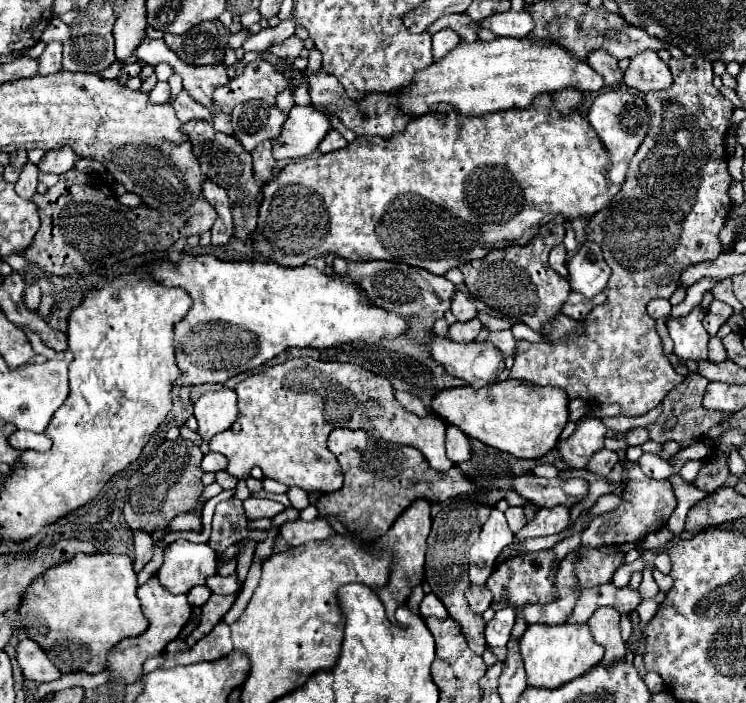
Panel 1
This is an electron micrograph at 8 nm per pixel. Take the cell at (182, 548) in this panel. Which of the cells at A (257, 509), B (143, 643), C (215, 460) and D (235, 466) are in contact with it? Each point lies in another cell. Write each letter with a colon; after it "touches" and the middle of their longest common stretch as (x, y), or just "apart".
A: apart
B: touches (168, 588)
C: apart
D: apart

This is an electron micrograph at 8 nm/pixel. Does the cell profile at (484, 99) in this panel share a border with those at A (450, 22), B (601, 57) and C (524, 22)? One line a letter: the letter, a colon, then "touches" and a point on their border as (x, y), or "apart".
A: touches (470, 41)
B: touches (595, 72)
C: touches (511, 37)

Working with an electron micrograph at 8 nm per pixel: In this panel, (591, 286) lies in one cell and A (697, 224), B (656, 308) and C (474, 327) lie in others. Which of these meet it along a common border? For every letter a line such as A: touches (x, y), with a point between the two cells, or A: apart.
A: touches (605, 261)
B: apart
C: apart

